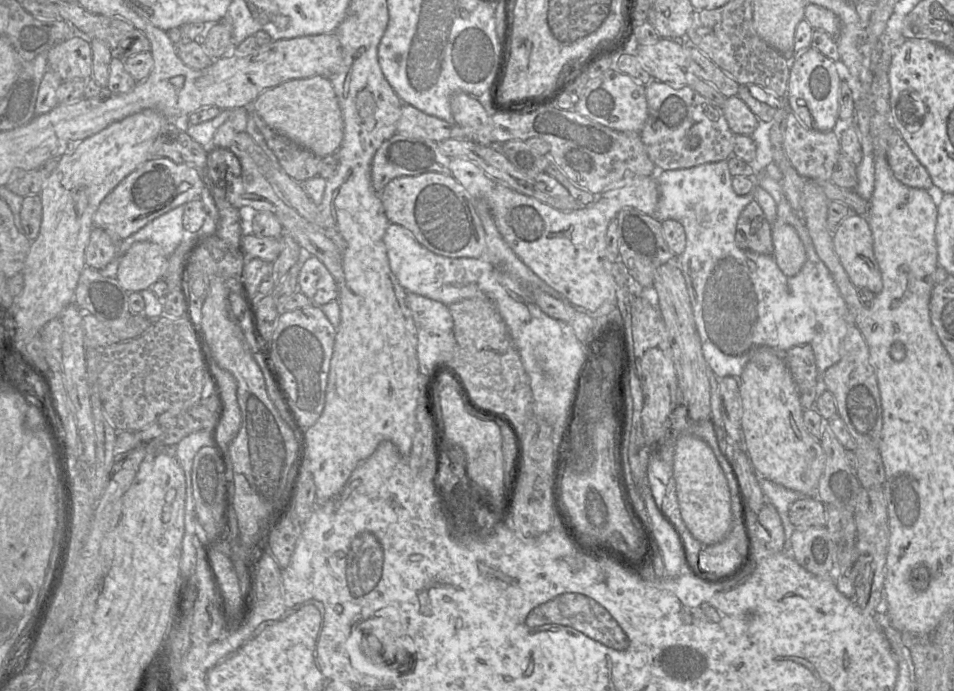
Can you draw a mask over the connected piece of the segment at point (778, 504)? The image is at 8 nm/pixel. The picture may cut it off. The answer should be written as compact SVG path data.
M758 475L759 484L768 502L777 510L785 534L784 548L781 552L793 557L791 536L795 530L804 530L810 526L795 526L789 518L789 508L796 501L805 495L800 492L788 489L782 485L772 482L762 475Z

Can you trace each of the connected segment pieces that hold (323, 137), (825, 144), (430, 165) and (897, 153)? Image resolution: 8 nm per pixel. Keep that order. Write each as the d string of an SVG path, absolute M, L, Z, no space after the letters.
M313 76L289 80L264 91L251 107L269 127L320 158L337 152L341 146L344 121L330 79Z
M792 111L787 113L782 149L794 169L802 177L814 181L830 181L841 153L834 131L809 129Z
M397 132L378 148L373 157L372 185L380 194L390 181L398 177L419 176L428 172L451 175L450 162L451 159L441 153L438 143L430 139L410 137Z
M891 127L888 139L887 162L897 180L904 185L924 190L934 190L930 175L919 162L900 133Z

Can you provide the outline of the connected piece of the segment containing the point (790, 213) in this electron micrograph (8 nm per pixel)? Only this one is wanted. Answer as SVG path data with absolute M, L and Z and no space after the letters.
M726 160L690 168L657 170L655 178L659 187L659 200L653 215L660 221L677 220L684 228L686 246L680 255L676 255L676 259L686 282L703 356L718 378L739 377L752 355L760 347L769 347L785 353L801 344L809 344L812 347L818 373L824 375L829 367L841 359L841 343L846 335L849 321L852 321L849 309L828 268L817 255L804 220L791 208L784 195L779 168L771 162L764 171L755 173L761 178L759 185L775 200L777 219L796 229L806 252L806 261L795 276L786 276L773 255L759 254L737 246L735 231L738 217L754 197L738 195L734 192L733 176L730 174Z

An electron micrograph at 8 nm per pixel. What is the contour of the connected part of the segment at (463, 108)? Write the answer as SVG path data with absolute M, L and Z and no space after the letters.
M465 92L455 93L451 98L451 111L456 124L471 129L473 133L473 141L480 145L497 145L500 143L492 143L492 120L477 97L469 95Z

